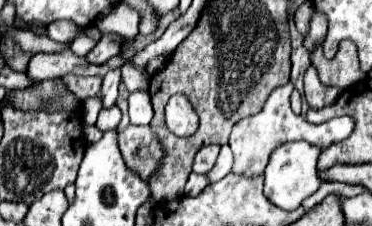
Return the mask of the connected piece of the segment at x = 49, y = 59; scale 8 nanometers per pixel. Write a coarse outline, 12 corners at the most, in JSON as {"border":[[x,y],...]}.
{"border":[[70,48],[58,54],[38,52],[28,64],[32,80],[64,74],[104,76],[124,64],[114,56],[104,66],[92,66]]}

